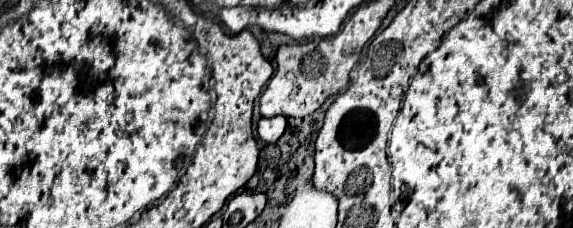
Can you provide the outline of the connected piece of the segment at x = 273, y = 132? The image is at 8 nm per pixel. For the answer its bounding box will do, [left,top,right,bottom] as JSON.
[257,115,287,143]

